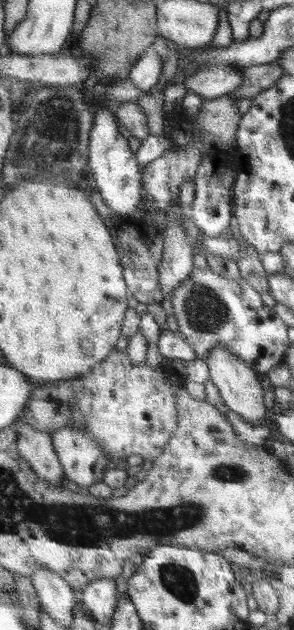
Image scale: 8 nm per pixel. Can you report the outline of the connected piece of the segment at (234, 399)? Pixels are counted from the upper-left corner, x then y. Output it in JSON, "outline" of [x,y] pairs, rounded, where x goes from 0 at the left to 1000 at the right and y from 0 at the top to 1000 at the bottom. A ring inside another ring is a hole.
{"outline":[[[728,549],[697,575],[711,583],[714,605],[741,616],[745,625],[779,652],[816,657],[833,668],[864,676],[895,673],[908,660],[908,648],[895,641],[895,616],[874,603],[874,594],[803,562],[765,556],[755,549]]]}

